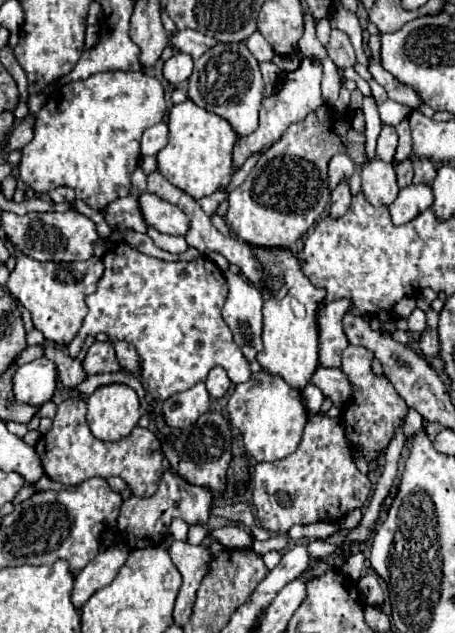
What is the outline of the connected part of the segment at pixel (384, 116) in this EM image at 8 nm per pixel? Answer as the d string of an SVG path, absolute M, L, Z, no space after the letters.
M390 99L380 103L378 111L380 111L382 123L386 123L386 125L398 125L402 119L406 119L412 113L412 109L408 105L402 105L402 103L396 103Z

